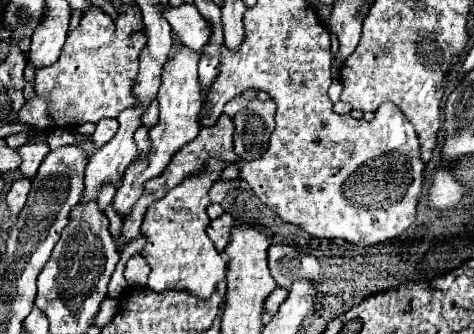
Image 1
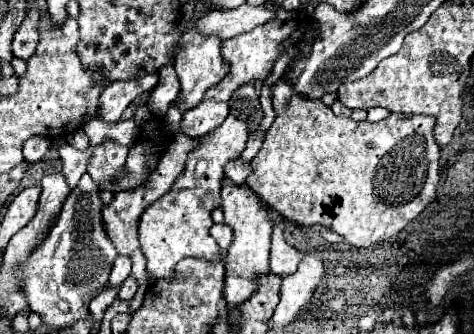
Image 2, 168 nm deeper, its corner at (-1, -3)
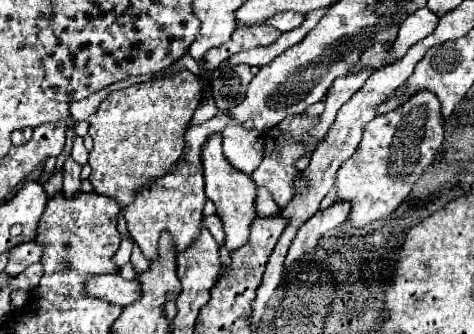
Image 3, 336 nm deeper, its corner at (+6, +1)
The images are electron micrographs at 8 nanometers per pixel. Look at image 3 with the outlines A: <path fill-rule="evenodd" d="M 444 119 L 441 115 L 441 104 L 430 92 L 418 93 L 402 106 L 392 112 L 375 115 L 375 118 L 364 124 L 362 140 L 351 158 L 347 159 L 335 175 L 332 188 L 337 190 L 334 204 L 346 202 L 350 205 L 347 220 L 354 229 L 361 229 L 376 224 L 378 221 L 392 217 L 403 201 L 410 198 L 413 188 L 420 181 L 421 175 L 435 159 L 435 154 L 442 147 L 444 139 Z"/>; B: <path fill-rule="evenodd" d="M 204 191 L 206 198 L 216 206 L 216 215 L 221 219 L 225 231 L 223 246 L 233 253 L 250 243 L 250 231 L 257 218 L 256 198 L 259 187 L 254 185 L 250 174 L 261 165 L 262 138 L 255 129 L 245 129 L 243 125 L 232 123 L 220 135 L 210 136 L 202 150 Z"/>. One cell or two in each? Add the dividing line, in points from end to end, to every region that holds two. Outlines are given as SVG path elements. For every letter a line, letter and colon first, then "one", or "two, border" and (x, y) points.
A: one
B: two, border (221, 135), (221, 152), (225, 160), (234, 169), (249, 175)

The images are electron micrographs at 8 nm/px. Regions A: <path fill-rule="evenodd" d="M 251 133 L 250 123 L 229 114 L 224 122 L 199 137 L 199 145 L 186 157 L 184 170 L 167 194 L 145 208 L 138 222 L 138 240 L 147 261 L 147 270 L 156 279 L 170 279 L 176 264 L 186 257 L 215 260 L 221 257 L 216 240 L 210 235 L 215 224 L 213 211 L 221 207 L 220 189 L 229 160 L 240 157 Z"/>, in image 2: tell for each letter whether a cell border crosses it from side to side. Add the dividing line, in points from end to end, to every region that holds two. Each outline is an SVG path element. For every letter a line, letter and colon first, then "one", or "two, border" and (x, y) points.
A: one

